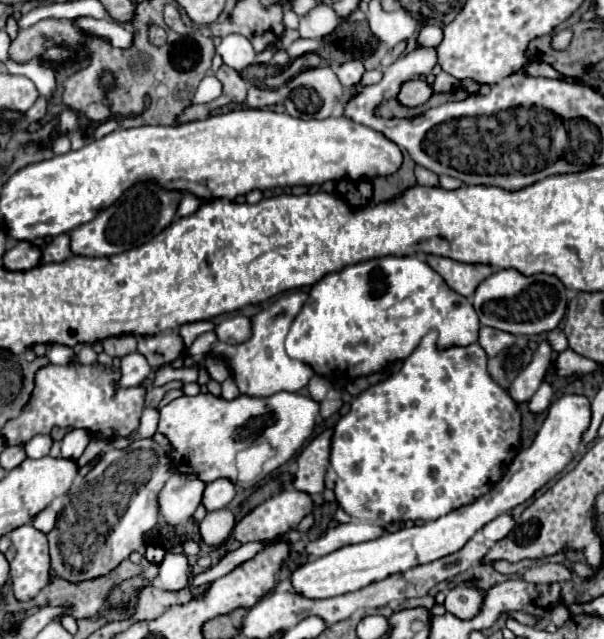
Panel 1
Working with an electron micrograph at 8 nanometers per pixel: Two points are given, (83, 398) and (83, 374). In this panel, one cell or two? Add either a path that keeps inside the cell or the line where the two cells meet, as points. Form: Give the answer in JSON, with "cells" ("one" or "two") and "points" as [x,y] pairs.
{"cells":"one","points":[[83,386]]}

